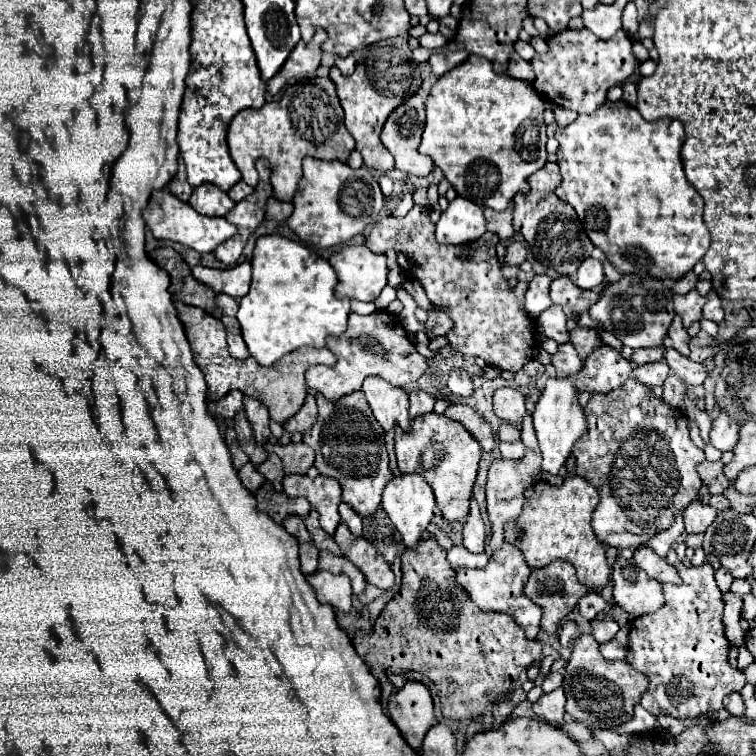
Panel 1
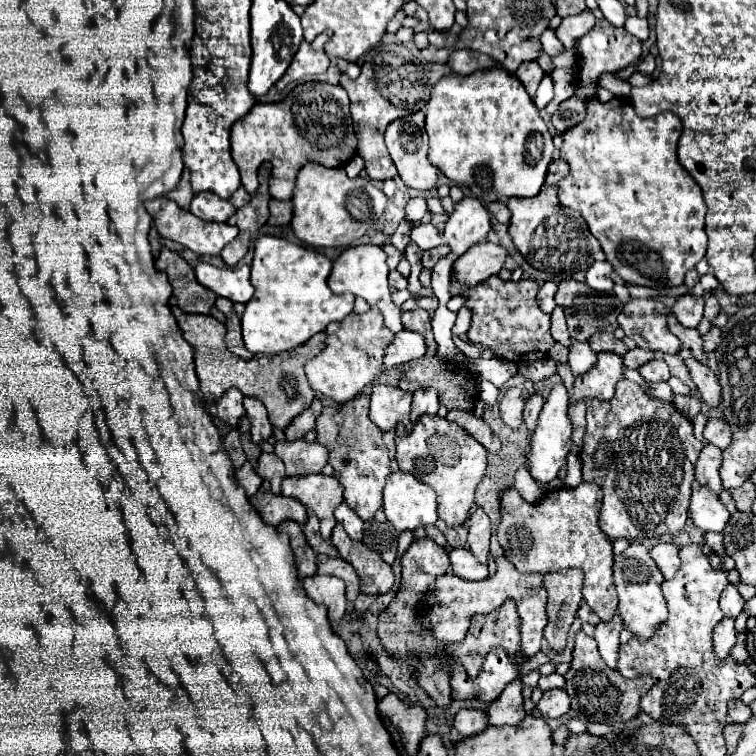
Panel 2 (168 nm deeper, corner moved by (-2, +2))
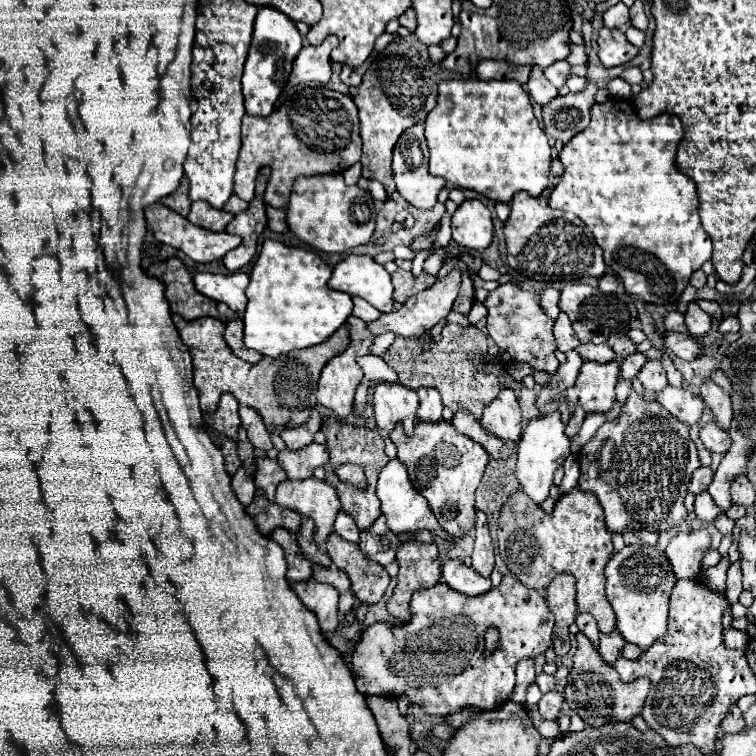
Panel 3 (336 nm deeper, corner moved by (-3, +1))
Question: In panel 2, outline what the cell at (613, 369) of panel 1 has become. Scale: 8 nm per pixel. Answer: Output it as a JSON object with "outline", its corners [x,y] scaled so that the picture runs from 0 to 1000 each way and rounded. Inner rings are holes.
{"outline":[[[792,467],[790,480],[774,493],[761,501],[758,509],[758,530],[766,528],[795,528],[803,530],[813,520],[816,504],[824,501],[827,483],[819,470],[811,467]]]}

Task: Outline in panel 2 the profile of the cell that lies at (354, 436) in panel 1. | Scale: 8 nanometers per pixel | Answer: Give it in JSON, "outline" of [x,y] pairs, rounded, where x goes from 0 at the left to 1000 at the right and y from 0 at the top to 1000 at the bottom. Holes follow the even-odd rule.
{"outline":[[[475,520],[470,528],[464,528],[462,533],[451,536],[451,538],[427,538],[427,546],[419,552],[419,583],[425,589],[430,589],[435,594],[435,615],[443,620],[443,628],[448,634],[448,639],[456,644],[456,665],[480,687],[491,687],[496,681],[499,673],[504,673],[504,657],[507,657],[507,642],[512,636],[512,631],[517,628],[517,618],[515,618],[515,604],[512,604],[512,591],[504,581],[507,570],[488,554],[488,525]]]}

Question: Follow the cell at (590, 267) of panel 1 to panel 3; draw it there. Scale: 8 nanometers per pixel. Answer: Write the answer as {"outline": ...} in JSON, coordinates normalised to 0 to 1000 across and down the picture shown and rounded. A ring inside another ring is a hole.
{"outline":[[[799,362],[794,370],[791,370],[794,376],[794,384],[799,384],[802,389],[810,389],[810,386],[815,386],[815,381],[817,381],[817,368],[815,365],[810,365],[810,362]]]}

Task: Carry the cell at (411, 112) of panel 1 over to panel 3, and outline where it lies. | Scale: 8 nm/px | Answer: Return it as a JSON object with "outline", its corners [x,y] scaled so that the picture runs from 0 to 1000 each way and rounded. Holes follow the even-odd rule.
{"outline":[[[550,164],[529,180],[529,185],[521,193],[519,228],[521,228],[519,233],[524,241],[524,251],[532,257],[532,262],[537,267],[542,267],[545,272],[550,272],[556,278],[574,275],[577,259],[590,246],[590,241],[587,241],[587,235],[577,235],[566,228],[566,193],[563,193],[563,183],[561,183],[561,164]]]}

